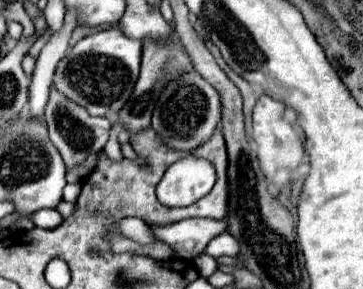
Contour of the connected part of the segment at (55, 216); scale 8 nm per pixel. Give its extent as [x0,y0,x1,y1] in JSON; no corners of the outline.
[33,208,63,230]

